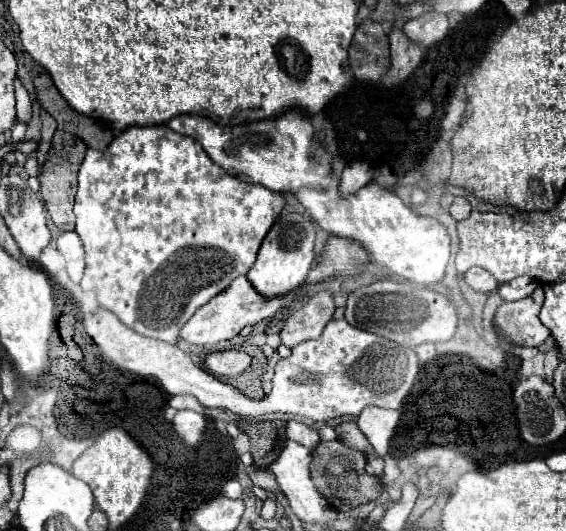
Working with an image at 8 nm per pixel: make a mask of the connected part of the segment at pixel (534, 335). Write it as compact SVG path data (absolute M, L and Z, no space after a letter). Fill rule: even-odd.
M538 285L532 295L520 301L502 303L494 315L494 323L516 345L538 347L550 335L548 327L544 327L542 321L538 319L542 303L544 303L544 291Z

